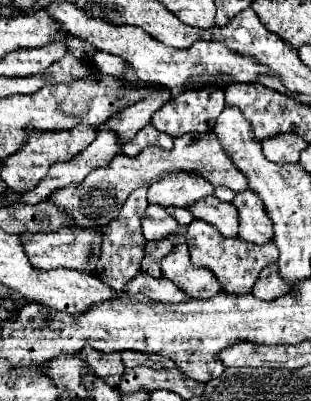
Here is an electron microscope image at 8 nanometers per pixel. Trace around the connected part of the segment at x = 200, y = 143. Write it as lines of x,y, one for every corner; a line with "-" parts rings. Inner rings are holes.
206,131
206,133
198,133
198,137
196,137
196,133
184,133
184,135
176,137
174,147
170,151
166,151
162,147
146,147
136,157
126,157
120,153
106,167
98,167
98,169
90,171
90,175
82,183
52,191
50,201
58,209
62,209
78,227
94,227
94,225
104,227
106,223
116,219
118,211
122,209
124,201
128,199
128,195
134,189
138,189
142,185
152,185
154,181
162,179
168,173
198,175
198,177
208,179
214,187
224,185
224,187
232,189
234,193
244,193
250,189
246,175
234,165
230,155
226,155
226,151
220,145
214,131

